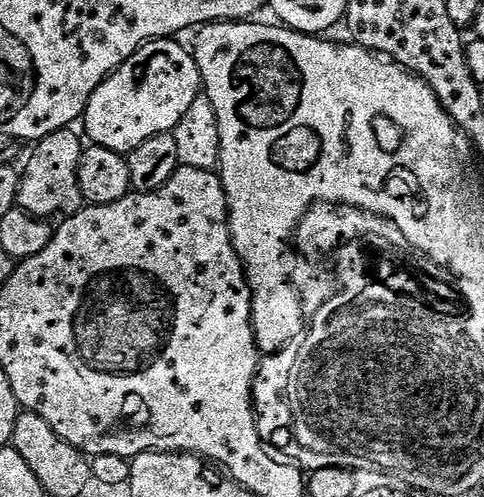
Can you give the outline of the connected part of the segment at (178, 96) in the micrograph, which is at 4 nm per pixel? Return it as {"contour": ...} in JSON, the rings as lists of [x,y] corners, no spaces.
{"contour":[[[158,38],[147,42],[123,62],[90,96],[83,112],[83,133],[94,146],[110,148],[127,156],[150,136],[170,134],[190,112],[190,104],[201,97],[202,83],[195,53],[172,38]]]}

